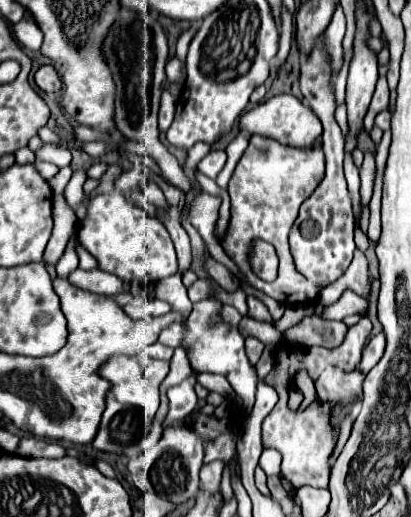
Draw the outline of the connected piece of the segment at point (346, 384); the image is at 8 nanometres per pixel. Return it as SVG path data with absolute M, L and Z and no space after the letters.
M329 367L317 381L317 401L329 401L329 403L341 403L351 405L355 401L361 401L361 385L365 381L365 373L357 371L343 371L339 367Z

